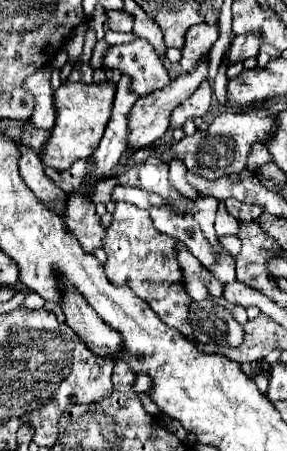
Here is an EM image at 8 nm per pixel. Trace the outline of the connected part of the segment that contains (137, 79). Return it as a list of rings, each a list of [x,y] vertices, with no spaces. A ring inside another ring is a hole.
[[[136,39],[128,45],[110,47],[104,67],[118,67],[132,77],[130,89],[140,97],[170,85],[170,75],[162,67],[160,57],[146,39]]]

